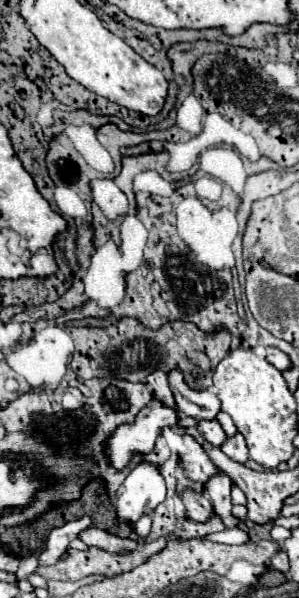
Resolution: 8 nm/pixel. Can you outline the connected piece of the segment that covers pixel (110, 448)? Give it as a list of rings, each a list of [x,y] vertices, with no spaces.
[[[152,399],[132,423],[122,423],[108,439],[104,447],[104,455],[108,457],[110,467],[122,471],[130,465],[134,455],[146,455],[154,449],[156,437],[164,427],[174,427],[178,423],[178,415],[174,409],[166,409],[160,401]]]

